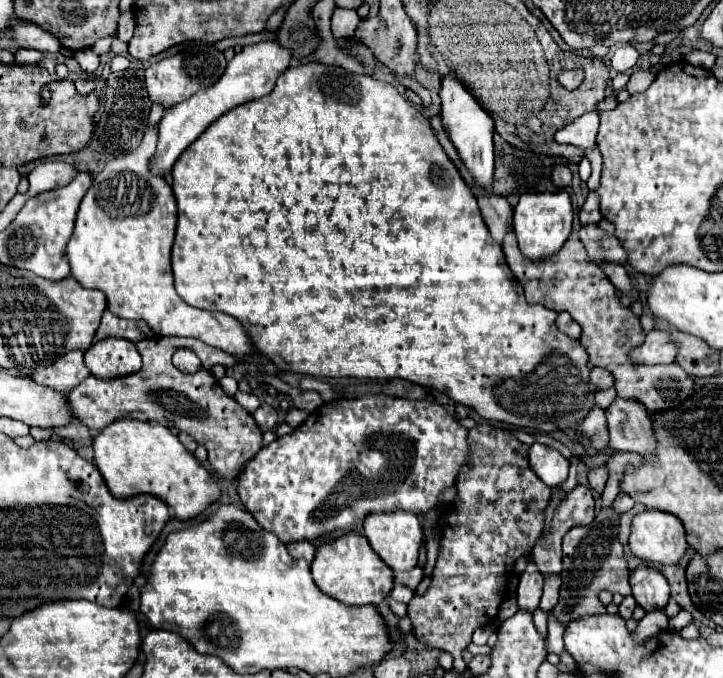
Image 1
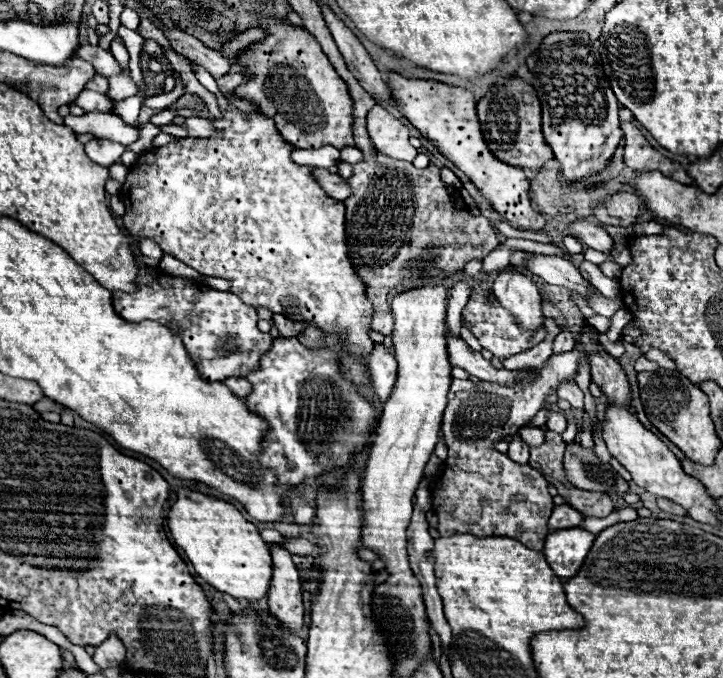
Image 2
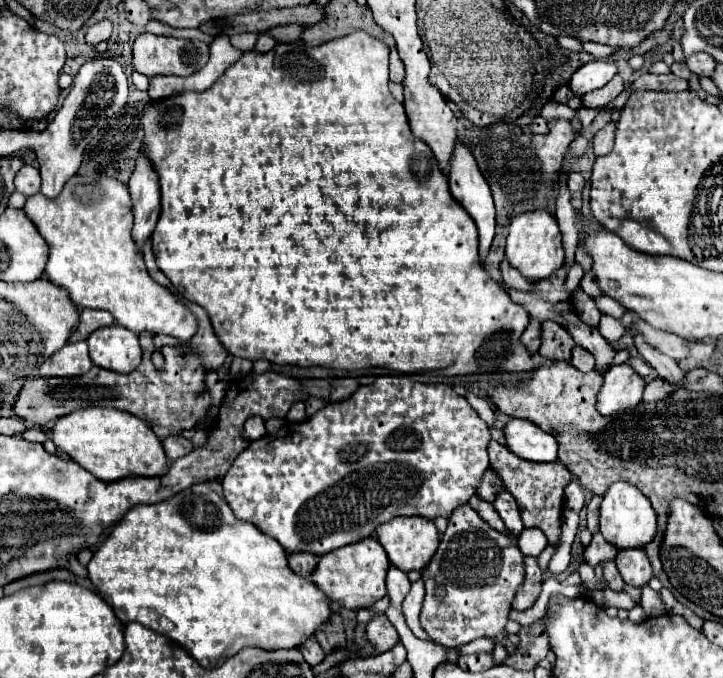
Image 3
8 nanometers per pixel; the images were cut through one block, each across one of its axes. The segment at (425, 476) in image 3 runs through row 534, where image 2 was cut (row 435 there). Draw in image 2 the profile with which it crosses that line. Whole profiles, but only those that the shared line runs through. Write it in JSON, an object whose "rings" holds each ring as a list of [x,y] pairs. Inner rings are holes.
{"rings":[[[326,334],[324,350],[310,350],[296,338],[276,338],[272,348],[262,356],[260,370],[248,374],[252,394],[246,398],[246,406],[270,424],[260,462],[276,472],[280,486],[300,486],[306,478],[320,476],[332,468],[344,468],[352,462],[352,454],[370,442],[378,418],[372,404],[342,376],[338,368],[338,354],[342,348],[342,342],[332,334]]]}

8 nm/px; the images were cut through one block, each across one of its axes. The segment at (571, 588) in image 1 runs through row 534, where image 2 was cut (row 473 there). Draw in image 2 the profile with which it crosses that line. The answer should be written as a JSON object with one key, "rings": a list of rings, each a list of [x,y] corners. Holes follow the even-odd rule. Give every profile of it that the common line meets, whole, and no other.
{"rings":[[[578,442],[566,444],[562,464],[568,482],[578,490],[606,492],[618,496],[624,496],[628,492],[628,482],[620,474],[616,474],[610,464],[596,460],[596,456],[592,456],[592,450],[584,450]]]}

